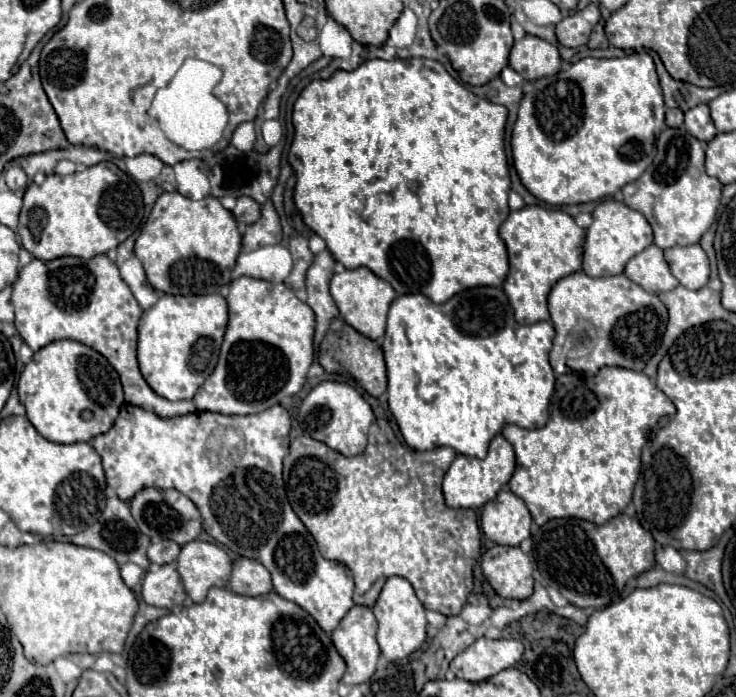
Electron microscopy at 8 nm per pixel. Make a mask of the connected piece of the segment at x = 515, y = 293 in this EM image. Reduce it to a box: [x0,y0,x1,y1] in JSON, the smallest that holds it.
[499,205,585,325]

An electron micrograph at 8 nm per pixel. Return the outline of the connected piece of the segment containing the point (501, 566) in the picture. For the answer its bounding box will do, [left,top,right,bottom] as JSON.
[481,545,533,599]

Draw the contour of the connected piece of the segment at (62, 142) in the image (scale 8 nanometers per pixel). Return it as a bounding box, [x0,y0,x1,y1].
[3,47,69,161]

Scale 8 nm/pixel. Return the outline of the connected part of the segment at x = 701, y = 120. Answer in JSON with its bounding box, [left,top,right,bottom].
[685,105,717,143]

